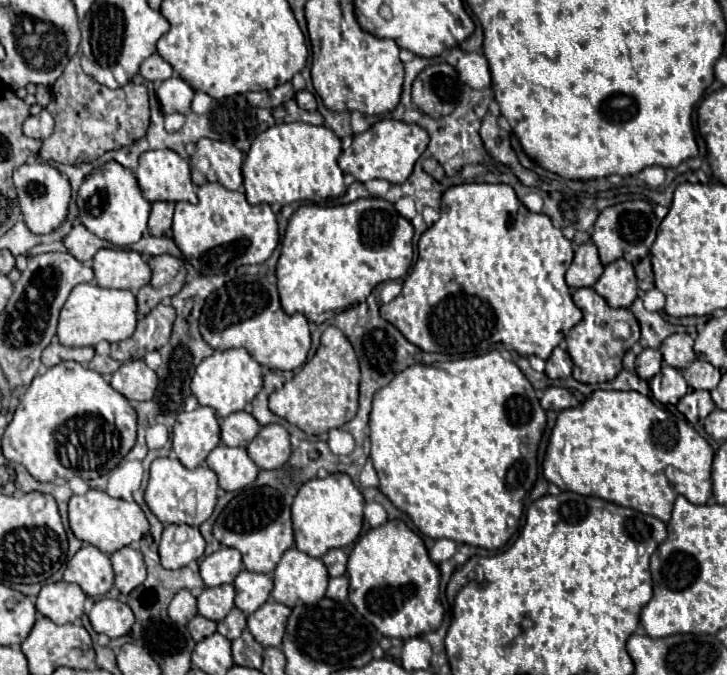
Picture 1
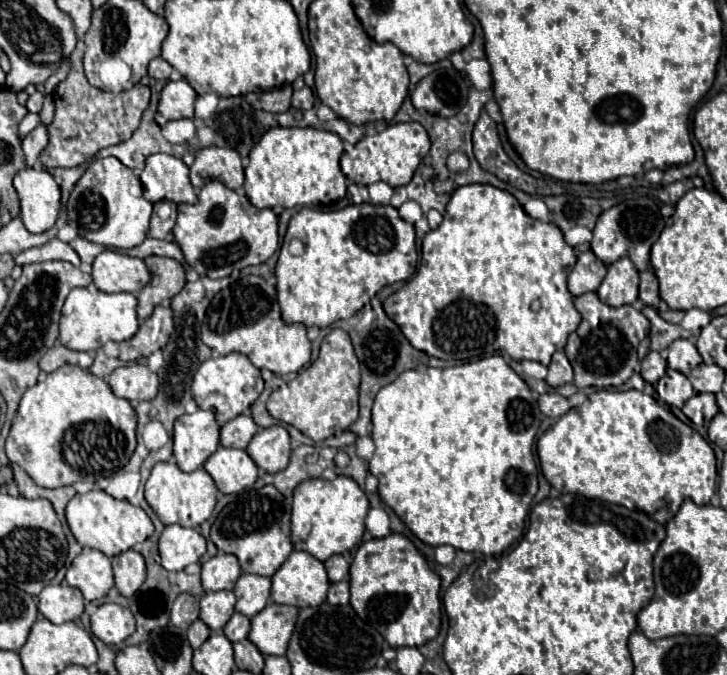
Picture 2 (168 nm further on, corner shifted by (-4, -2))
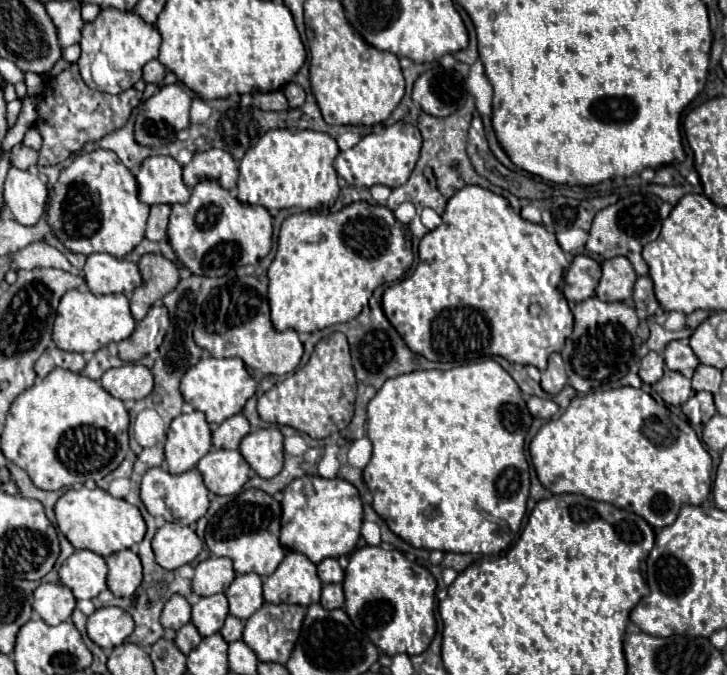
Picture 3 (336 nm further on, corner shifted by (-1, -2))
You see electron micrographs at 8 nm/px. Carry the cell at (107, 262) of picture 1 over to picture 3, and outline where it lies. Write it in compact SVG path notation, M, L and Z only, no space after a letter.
M90 254L84 264L84 280L92 294L130 294L142 284L140 270L134 262L114 258L110 254Z

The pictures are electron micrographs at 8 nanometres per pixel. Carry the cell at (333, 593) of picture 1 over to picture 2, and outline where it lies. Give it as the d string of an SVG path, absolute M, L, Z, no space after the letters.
M333 582L327 594L327 602L329 604L349 604L349 582Z

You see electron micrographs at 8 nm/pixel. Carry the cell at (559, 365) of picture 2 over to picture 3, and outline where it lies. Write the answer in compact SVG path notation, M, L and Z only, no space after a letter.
M550 354L548 358L548 368L542 372L541 387L544 388L544 392L548 394L558 394L568 382L568 376L566 376L566 370L564 370L564 362L560 358L560 354Z

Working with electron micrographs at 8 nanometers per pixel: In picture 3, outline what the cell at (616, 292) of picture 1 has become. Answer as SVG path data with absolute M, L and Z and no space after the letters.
M616 256L602 262L602 278L596 288L596 296L602 302L626 302L632 298L636 272L628 258Z

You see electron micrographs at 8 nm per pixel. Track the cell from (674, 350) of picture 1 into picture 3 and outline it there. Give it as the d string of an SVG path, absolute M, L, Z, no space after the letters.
M686 340L670 342L662 356L664 356L664 362L666 362L668 370L676 370L676 372L684 374L686 378L692 378L696 366L700 364L700 360L696 358L696 354L692 352L692 348Z

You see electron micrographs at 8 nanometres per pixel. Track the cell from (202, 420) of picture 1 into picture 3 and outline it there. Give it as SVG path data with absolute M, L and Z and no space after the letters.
M194 410L190 414L180 414L172 420L168 430L168 440L164 456L170 474L182 474L192 470L198 460L210 452L212 434L202 412Z

